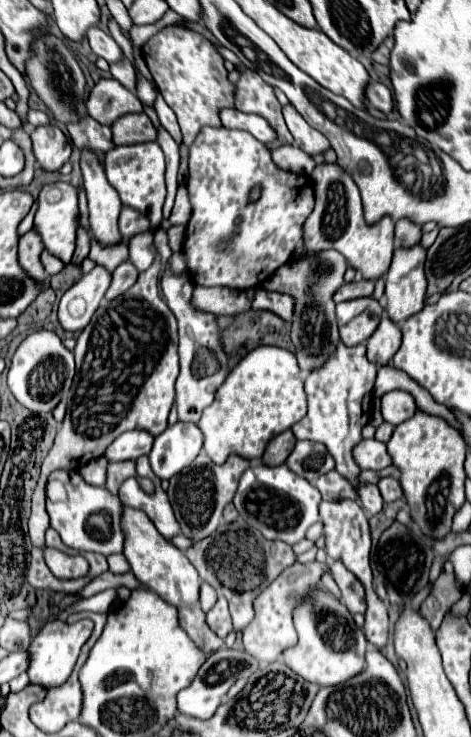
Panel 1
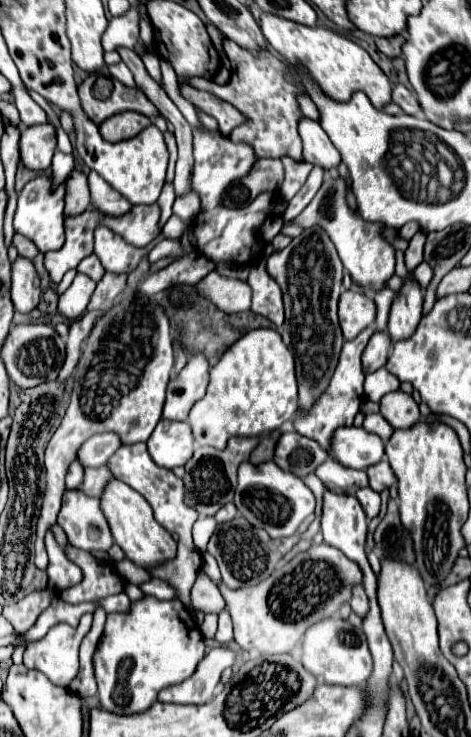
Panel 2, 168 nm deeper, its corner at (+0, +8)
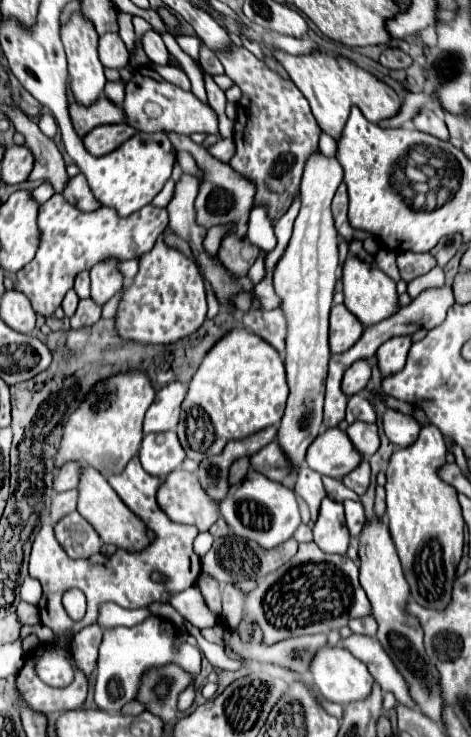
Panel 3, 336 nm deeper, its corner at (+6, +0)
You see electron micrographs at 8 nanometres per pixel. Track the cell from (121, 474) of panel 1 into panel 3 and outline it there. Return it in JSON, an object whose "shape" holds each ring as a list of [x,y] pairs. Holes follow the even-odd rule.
{"shape":[[[75,490],[57,494],[53,498],[53,504],[51,504],[51,520],[53,520],[53,524],[59,522],[65,514],[71,514],[75,508],[77,508],[77,492]]]}

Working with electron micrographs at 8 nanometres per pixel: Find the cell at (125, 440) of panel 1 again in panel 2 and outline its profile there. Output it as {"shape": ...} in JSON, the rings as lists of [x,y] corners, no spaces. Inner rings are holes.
{"shape":[[[113,432],[95,434],[81,446],[81,450],[77,452],[77,458],[81,460],[81,464],[85,468],[105,466],[107,460],[117,452],[117,448],[121,444],[123,444],[121,438],[117,438],[117,434],[113,434]]]}

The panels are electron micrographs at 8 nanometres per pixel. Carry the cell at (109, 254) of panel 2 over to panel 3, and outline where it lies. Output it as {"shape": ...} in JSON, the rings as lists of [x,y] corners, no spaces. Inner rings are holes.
{"shape":[[[107,260],[91,268],[91,298],[95,304],[107,304],[123,288],[123,276],[117,270],[117,260]]]}

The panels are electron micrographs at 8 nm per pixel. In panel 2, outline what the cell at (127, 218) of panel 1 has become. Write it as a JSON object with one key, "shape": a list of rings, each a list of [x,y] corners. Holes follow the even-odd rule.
{"shape":[[[97,172],[89,174],[89,190],[91,190],[91,206],[109,214],[121,216],[131,210],[131,204],[123,194],[117,194]]]}

